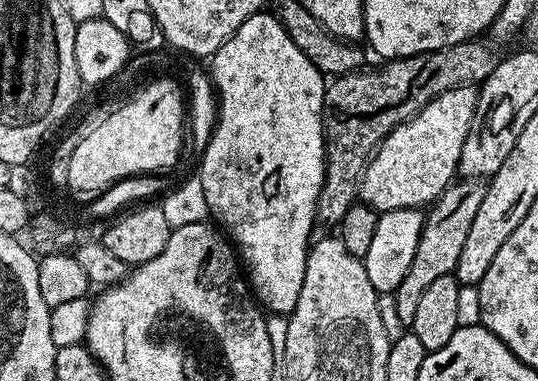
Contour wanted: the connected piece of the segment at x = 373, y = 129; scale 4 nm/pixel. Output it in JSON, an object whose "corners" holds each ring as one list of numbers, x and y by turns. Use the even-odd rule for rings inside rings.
{"corners":[[483,39,462,41,437,51,422,53,416,57,397,57,382,62,380,69,364,67,357,73,346,73,340,77,330,78,323,91,323,146,327,149,327,170,319,196,319,203,315,208,316,218,320,222,332,221,338,223,343,220,345,211,356,204,359,191,359,181,367,162,371,160,372,153,378,149,379,144,401,123,405,123,413,115,417,115,437,95,462,85,483,84,489,75,493,75,493,67,501,60,500,54,491,53,489,46]]}

